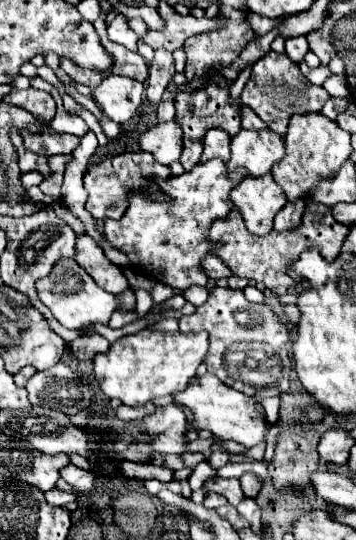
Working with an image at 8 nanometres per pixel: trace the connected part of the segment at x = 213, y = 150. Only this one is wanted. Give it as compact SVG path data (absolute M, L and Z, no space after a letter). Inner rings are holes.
M213 128L205 134L205 150L201 156L201 162L207 162L211 158L221 158L223 162L229 160L229 140L231 136L225 130Z

